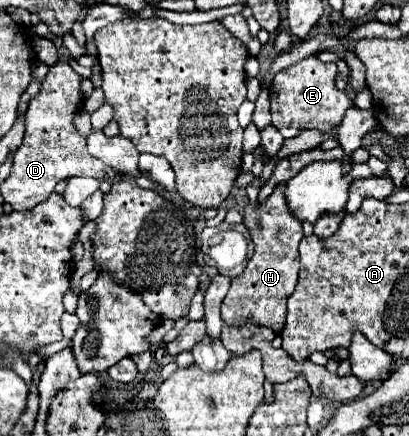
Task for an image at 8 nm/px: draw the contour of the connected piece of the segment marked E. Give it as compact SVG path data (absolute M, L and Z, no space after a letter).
M308 57L298 65L280 71L270 87L270 111L272 125L282 133L284 139L296 135L304 129L316 129L320 133L330 133L342 123L342 115L352 107L352 99L338 91L334 85L336 65L326 65L318 57Z

